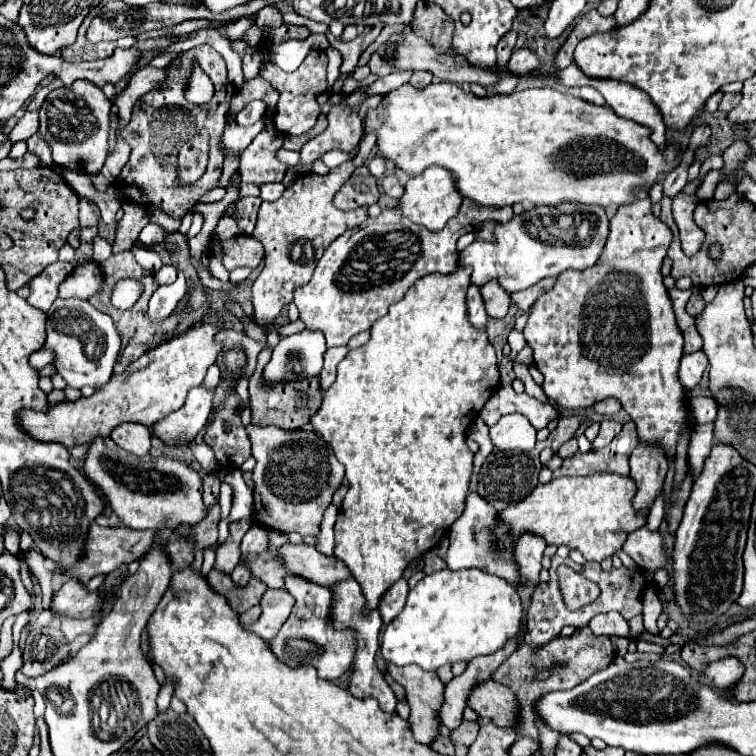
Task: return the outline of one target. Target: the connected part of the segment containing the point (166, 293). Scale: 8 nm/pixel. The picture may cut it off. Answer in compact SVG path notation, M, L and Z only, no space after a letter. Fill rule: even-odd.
M175 265L175 269L179 273L177 281L171 283L171 285L161 285L153 293L153 297L149 301L149 317L151 319L165 319L165 317L169 317L177 309L179 301L183 299L185 291L187 291L187 279L185 279L183 271L179 269L179 265Z

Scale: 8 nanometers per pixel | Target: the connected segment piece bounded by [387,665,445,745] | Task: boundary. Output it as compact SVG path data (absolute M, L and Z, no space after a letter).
M387 665L389 675L405 687L405 697L411 707L409 725L413 729L415 741L431 745L439 735L437 713L443 705L443 681L437 671L423 671L419 665L397 667Z

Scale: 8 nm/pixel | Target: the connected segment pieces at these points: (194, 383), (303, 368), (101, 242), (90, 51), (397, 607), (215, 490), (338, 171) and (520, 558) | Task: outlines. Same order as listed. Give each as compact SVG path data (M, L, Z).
M205 323L193 327L185 335L161 343L157 349L147 351L137 361L129 363L121 375L113 375L111 381L95 391L89 399L81 397L75 403L63 401L53 405L49 413L23 411L21 427L39 441L55 441L65 447L87 445L95 437L107 437L121 423L141 423L153 427L169 413L183 407L191 387L199 387L207 369L217 361L223 345L215 341L215 335L223 329L223 323Z
M301 331L295 335L289 335L279 341L279 345L273 349L273 357L265 367L263 381L265 383L279 383L279 381L291 381L297 379L297 373L303 373L303 377L315 377L319 375L323 367L323 353L325 337L323 333L315 331Z
M97 235L93 239L93 260L97 263L102 263L112 254L112 245Z
M89 13L78 29L75 45L71 45L71 47L67 47L67 49L61 51L61 57L63 57L63 59L73 61L73 63L79 63L79 61L95 61L95 59L111 57L111 53L113 53L115 47L117 47L115 41L113 41L113 43L89 43L89 41L85 39L85 33L87 33L92 19L93 14Z
M401 579L401 581L397 581L397 583L395 583L395 585L383 595L383 601L381 601L381 605L379 605L379 611L381 611L383 623L391 623L391 621L403 611L403 605L405 605L407 593L409 593L407 581Z
M207 473L203 477L203 499L207 501L207 507L215 505L219 501L219 485L221 485L221 477Z
M347 161L331 169L329 175L301 175L297 183L285 189L281 199L261 205L257 227L253 231L253 237L265 247L263 271L253 283L255 323L259 327L267 329L281 313L281 309L293 301L295 289L311 279L317 259L321 259L329 243L347 229L359 227L359 223L365 221L367 207L359 207L355 211L339 211L337 207L333 207L333 195L345 185L345 181L353 175L355 169L357 167Z
M521 533L515 543L515 561L519 565L519 571L527 579L527 585L523 589L517 589L521 595L523 605L529 605L529 597L535 589L535 583L539 583L539 571L541 571L541 557L547 543L537 533Z

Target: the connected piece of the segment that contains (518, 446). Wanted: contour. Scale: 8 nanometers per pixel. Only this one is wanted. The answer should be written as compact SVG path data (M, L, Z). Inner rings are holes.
M503 415L495 427L489 429L493 445L505 451L531 451L535 447L537 429L523 415Z

